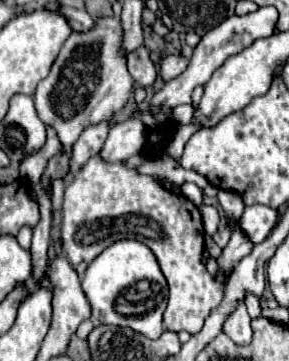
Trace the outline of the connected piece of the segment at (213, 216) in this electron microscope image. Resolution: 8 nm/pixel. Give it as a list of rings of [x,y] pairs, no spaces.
[[[205,204],[199,206],[199,212],[201,212],[201,218],[203,218],[205,232],[209,236],[213,236],[217,232],[217,226],[219,226],[219,212],[213,206],[205,206]]]

